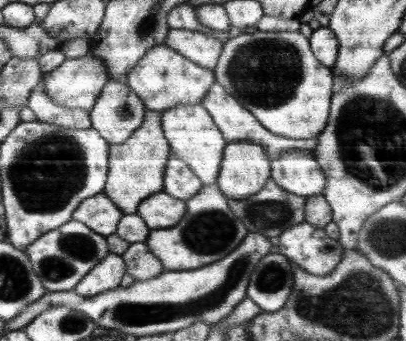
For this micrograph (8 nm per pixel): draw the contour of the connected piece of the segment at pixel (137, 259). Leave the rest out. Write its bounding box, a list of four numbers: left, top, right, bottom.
[121,241,166,282]

